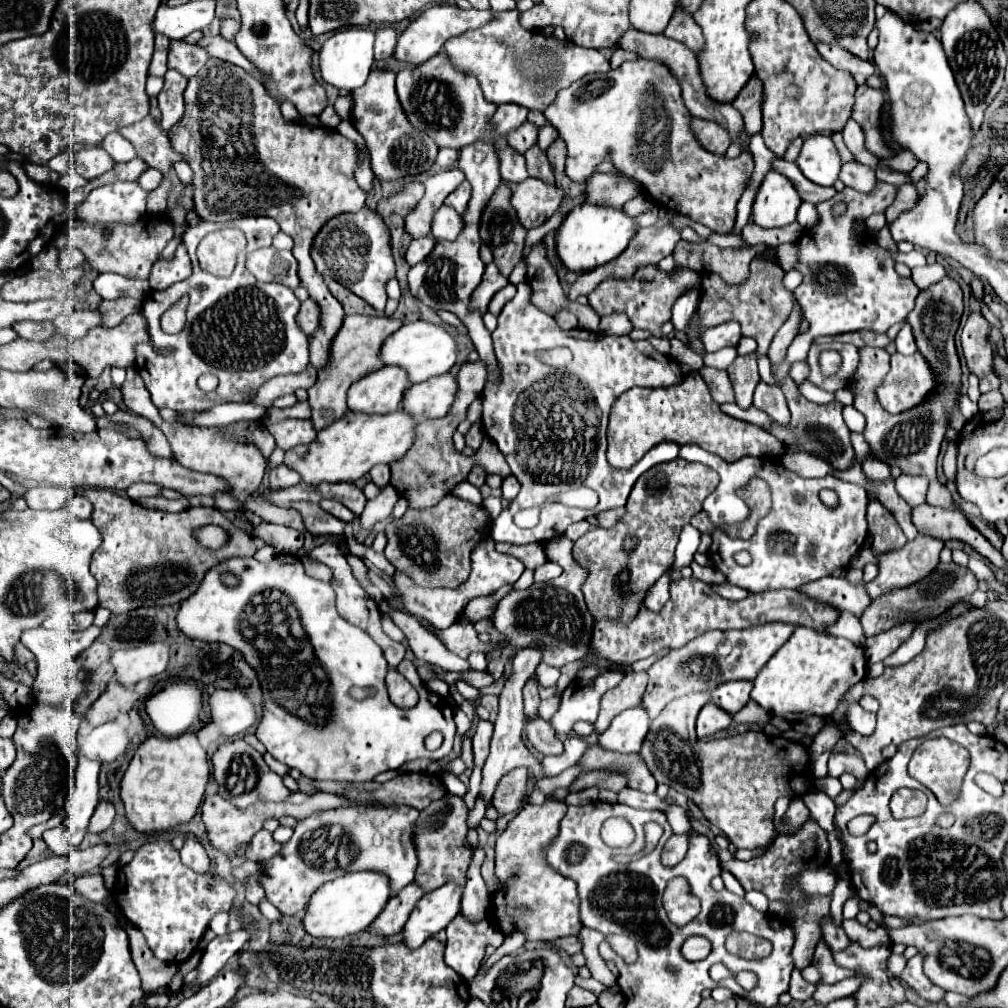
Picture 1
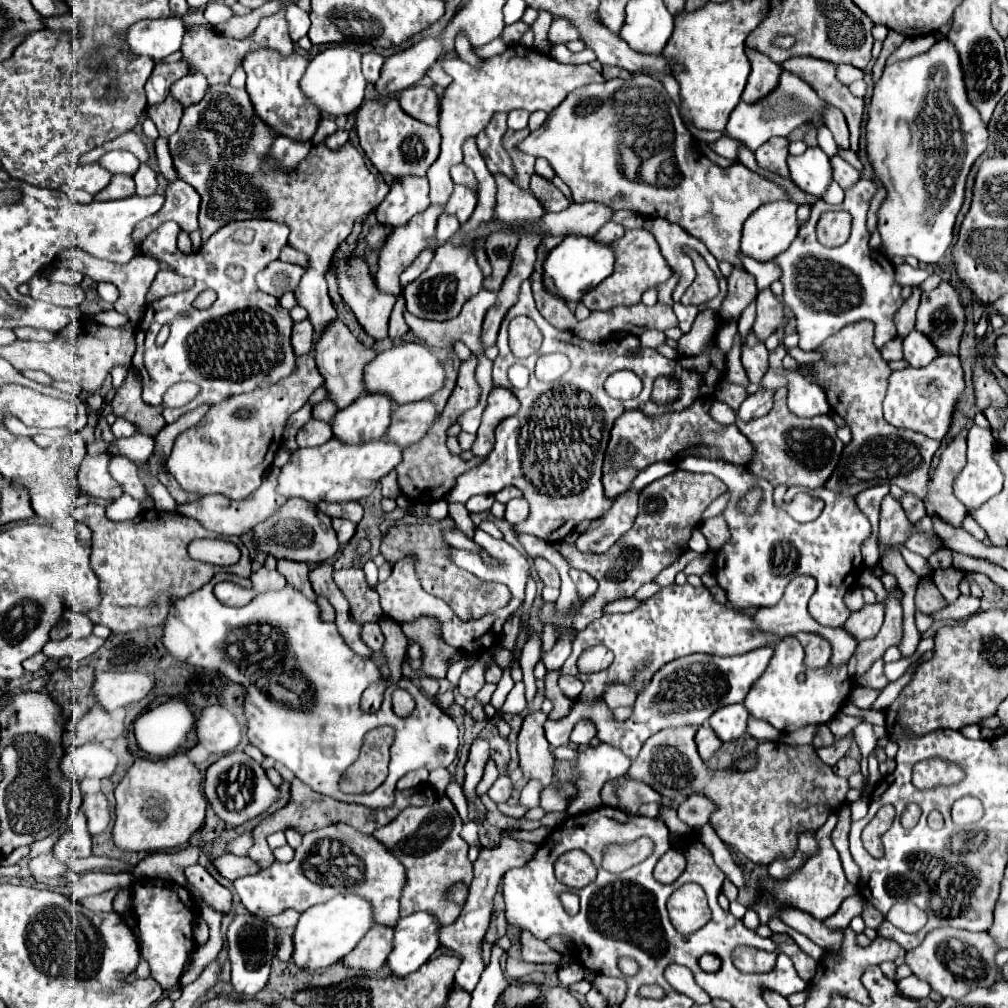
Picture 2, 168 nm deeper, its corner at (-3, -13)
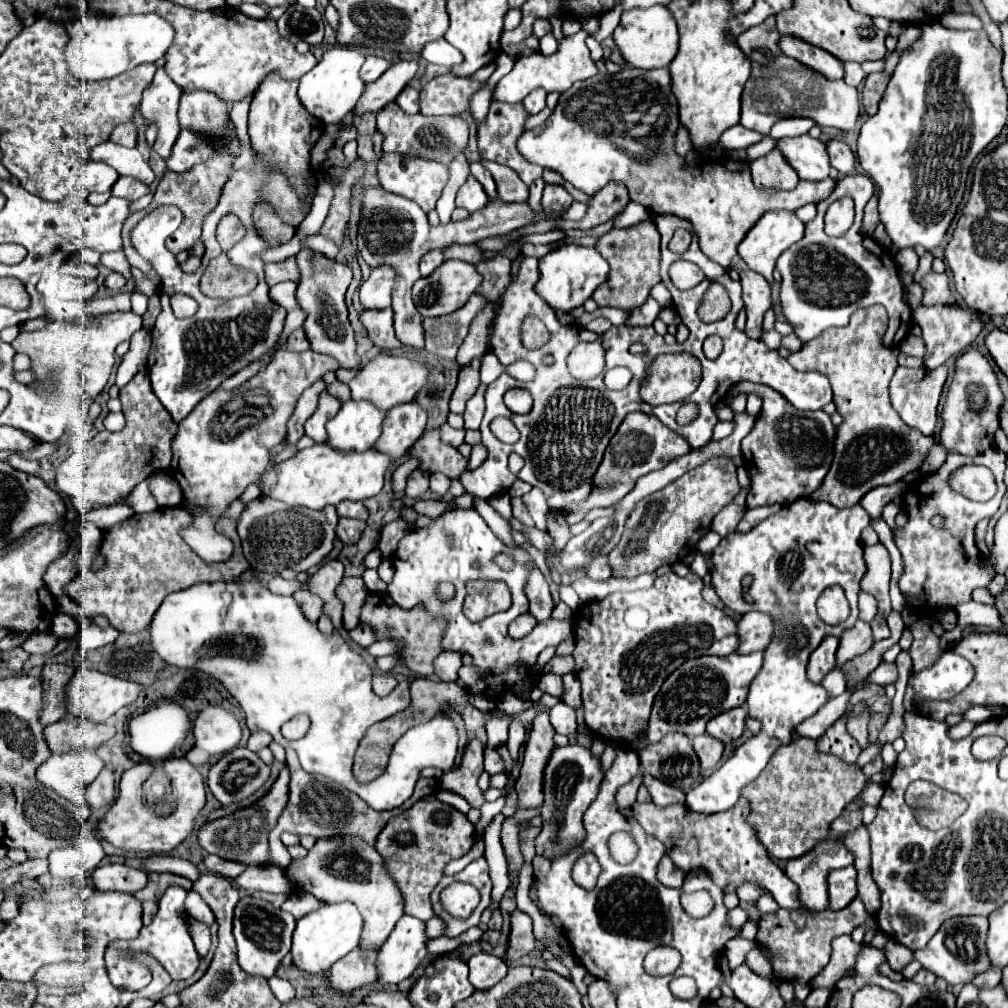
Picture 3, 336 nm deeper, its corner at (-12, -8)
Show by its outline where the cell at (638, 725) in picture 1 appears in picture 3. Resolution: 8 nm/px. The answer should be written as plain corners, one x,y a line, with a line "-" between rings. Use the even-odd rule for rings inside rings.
569,744
563,748
555,748
551,754
551,760
545,768
545,802
543,802
543,828
541,834
535,840
535,848
539,856
555,858
563,854
565,850
571,850
577,846
585,830
581,826
581,818
585,810
591,806
593,798
597,798
601,782
603,782
605,770
601,766
601,758
595,756
589,748
583,748
579,744

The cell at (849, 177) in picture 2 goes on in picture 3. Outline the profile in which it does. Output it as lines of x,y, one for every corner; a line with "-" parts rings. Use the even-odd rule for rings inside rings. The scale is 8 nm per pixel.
829,140
827,152
831,156
831,166
837,168
841,174
853,174
855,172
855,154
851,148
841,140

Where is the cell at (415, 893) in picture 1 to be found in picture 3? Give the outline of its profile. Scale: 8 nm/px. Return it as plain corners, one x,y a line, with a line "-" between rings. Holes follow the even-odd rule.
363,946
349,952
345,958
341,958
341,962
333,966
333,970
329,970
327,974
329,984
337,990
353,990
375,982
377,954
379,948
363,948

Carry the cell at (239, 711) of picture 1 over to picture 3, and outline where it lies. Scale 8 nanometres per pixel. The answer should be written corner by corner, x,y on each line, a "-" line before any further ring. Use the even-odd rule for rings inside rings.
209,706
201,710
193,722
193,734
197,748
203,748
211,756
217,756
237,748
243,730
231,712
221,706

